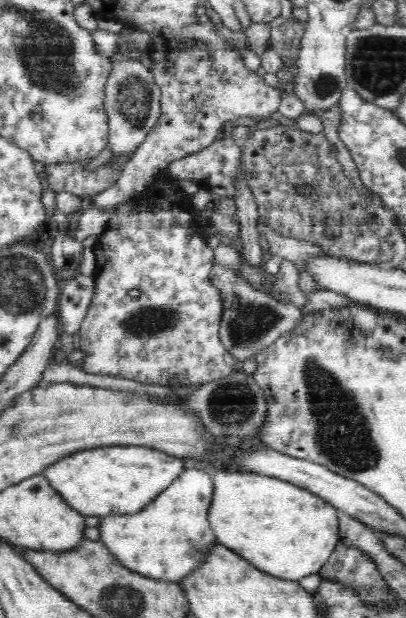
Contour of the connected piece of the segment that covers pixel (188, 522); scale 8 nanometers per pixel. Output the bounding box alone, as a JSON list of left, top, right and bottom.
[97,466,217,583]

